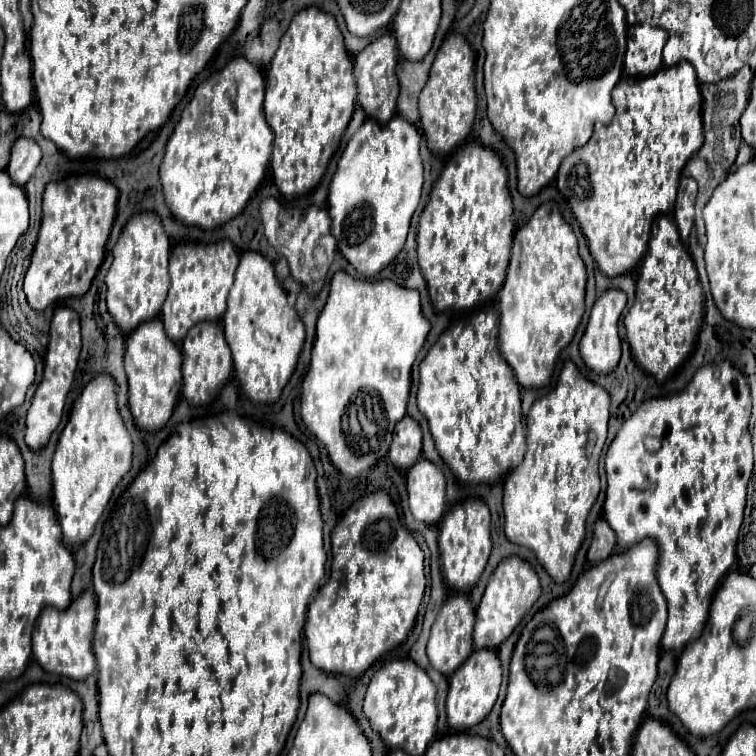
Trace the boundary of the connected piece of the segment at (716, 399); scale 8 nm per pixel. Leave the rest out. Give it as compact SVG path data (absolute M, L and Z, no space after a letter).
M727 361L703 365L681 393L643 401L623 423L605 455L607 497L603 513L617 535L617 547L625 551L643 539L653 539L659 547L657 583L669 607L669 621L661 639L665 651L681 653L689 641L701 637L715 589L735 563L735 543L753 469L749 415L751 393L743 373Z

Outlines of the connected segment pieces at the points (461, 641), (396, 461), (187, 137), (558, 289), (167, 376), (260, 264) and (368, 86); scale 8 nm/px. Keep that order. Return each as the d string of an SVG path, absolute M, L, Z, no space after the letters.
M465 593L449 595L449 599L445 601L445 605L441 607L435 619L435 625L431 629L431 637L427 643L427 657L433 669L443 673L445 677L451 677L451 673L455 673L455 669L473 653L473 639L471 639L473 625L475 625L475 607L469 595Z
M405 415L397 425L393 433L393 443L389 449L389 459L395 467L407 471L415 461L421 457L421 429L415 419Z
M235 57L213 74L217 75L211 75L202 82L190 103L183 109L175 131L167 141L165 157L161 163L161 185L165 205L177 221L199 229L217 229L245 209L247 201L265 177L273 149L273 131L267 125L263 113L265 81L261 71L245 57Z
M543 203L533 217L523 225L513 239L511 261L507 269L507 279L499 291L499 351L503 359L511 365L519 385L523 389L537 389L551 383L555 361L559 353L571 343L583 313L585 313L585 263L579 255L577 237L571 225L561 217L557 203Z
M159 319L145 321L127 337L125 349L125 371L129 379L127 407L139 429L153 433L163 429L165 423L169 421L183 385L181 363L183 363L181 349L165 335L163 323Z
M255 251L241 255L223 315L225 339L233 351L235 377L253 403L275 403L289 383L305 343L305 325L279 285L273 263Z
M383 35L369 43L361 53L355 55L355 81L357 81L357 101L367 113L367 117L379 121L385 125L393 115L395 115L395 105L397 105L397 95L399 95L399 81L395 75L397 67L397 49L395 49L395 39L393 35Z

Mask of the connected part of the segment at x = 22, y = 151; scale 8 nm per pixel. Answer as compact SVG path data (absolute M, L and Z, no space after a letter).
M19 137L11 149L11 161L7 165L7 173L15 185L25 187L25 183L33 177L37 165L41 161L41 149L33 139Z

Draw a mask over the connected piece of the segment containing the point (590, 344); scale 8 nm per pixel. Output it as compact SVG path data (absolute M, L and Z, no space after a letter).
M609 289L605 291L603 295L597 297L595 305L593 305L593 311L591 311L591 317L589 317L589 323L587 323L587 329L581 337L581 343L579 343L579 351L581 351L581 357L585 361L585 365L593 371L593 373L611 373L619 359L621 359L621 341L619 341L619 331L617 331L617 325L619 325L619 317L623 313L627 305L627 295L619 289Z

